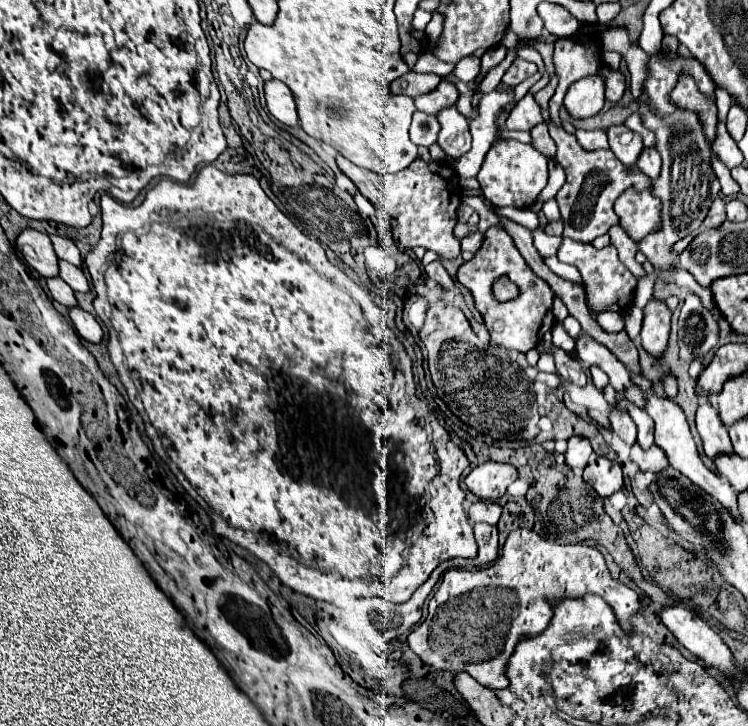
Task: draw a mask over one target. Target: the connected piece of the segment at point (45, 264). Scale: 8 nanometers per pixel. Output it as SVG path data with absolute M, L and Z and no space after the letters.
M24 228L16 238L16 250L40 276L58 276L58 258L46 232Z

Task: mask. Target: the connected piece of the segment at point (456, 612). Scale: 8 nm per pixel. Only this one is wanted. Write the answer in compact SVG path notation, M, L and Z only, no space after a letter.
M526 528L514 530L504 542L502 556L494 560L492 566L484 570L448 570L442 576L440 588L430 598L426 620L408 634L408 646L412 648L414 654L420 656L420 660L426 666L432 666L444 672L454 672L454 674L468 672L482 686L490 690L506 688L510 684L506 676L506 666L516 644L524 638L538 636L540 632L548 628L558 600L584 598L588 594L602 596L604 602L614 610L618 624L624 628L624 632L628 634L634 632L632 618L638 614L644 614L644 608L638 600L638 594L632 588L624 586L622 582L610 576L600 550L586 544L560 546L552 542L552 538L544 539L532 530L526 530Z

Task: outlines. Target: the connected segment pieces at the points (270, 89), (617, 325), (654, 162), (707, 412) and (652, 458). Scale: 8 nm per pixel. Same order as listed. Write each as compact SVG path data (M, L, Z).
M280 80L266 82L264 90L266 90L266 106L270 114L286 126L298 126L298 114L296 114L292 90Z
M614 311L600 312L598 318L596 318L596 322L606 332L616 333L624 330L623 316Z
M644 148L644 152L640 152L636 166L650 178L656 178L660 172L660 154L654 148Z
M706 400L700 402L696 410L696 428L708 458L716 458L720 452L732 452L728 430L724 428L724 424L720 424L716 406L712 406Z
M634 444L632 452L630 452L630 458L632 458L632 462L636 462L640 466L640 470L650 470L654 474L668 468L668 460L666 460L664 452L660 452L660 448L656 448L656 444L650 450L640 450Z

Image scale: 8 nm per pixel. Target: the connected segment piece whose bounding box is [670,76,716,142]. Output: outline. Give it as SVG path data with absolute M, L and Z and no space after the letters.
M680 76L678 84L674 86L674 90L670 94L670 102L678 104L680 108L694 110L704 124L704 132L706 132L708 142L714 140L714 134L716 134L716 104L712 100L708 100L704 94L698 92L696 82L690 76Z

